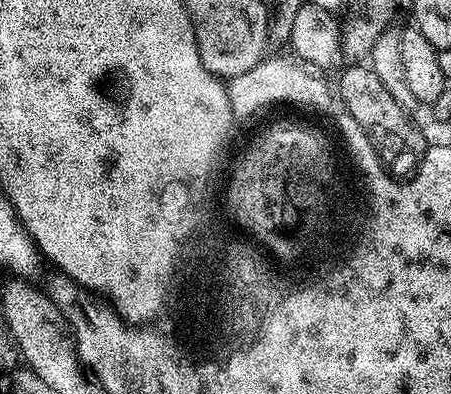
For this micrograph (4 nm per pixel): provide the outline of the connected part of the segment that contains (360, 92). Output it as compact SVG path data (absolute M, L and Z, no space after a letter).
M347 64L342 67L344 70L339 74L339 94L337 90L337 98L343 104L353 120L357 120L361 124L361 128L365 132L365 136L373 144L373 148L377 152L377 156L383 162L383 167L392 178L400 180L406 179L415 173L419 168L419 160L423 156L425 149L425 141L419 135L417 127L411 123L408 111L401 105L397 104L397 100L393 100L393 96L389 96L389 91L385 89L385 84L381 84L381 80L377 80L377 72L371 70L367 64Z

